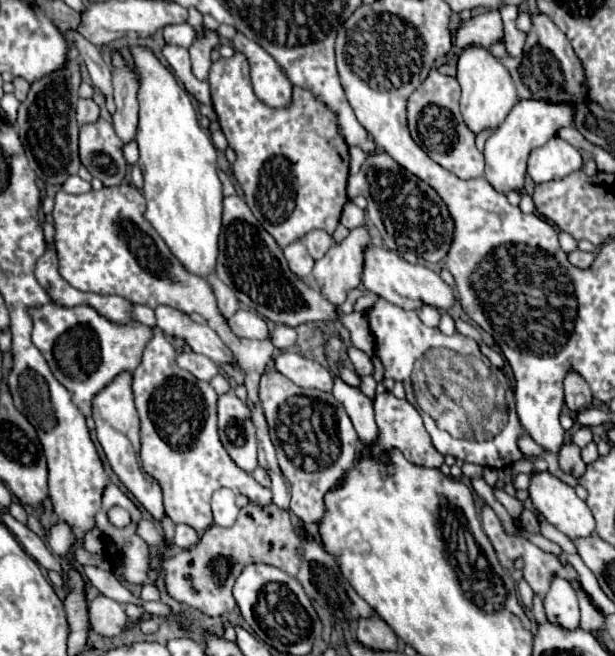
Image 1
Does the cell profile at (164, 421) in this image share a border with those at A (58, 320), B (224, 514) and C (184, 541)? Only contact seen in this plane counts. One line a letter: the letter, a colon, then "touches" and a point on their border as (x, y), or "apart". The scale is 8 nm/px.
A: touches (144, 349)
B: touches (211, 500)
C: touches (189, 526)

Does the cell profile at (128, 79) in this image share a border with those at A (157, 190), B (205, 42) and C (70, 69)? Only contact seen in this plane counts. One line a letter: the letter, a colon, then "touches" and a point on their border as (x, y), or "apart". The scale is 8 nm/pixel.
A: touches (136, 98)
B: apart
C: apart

